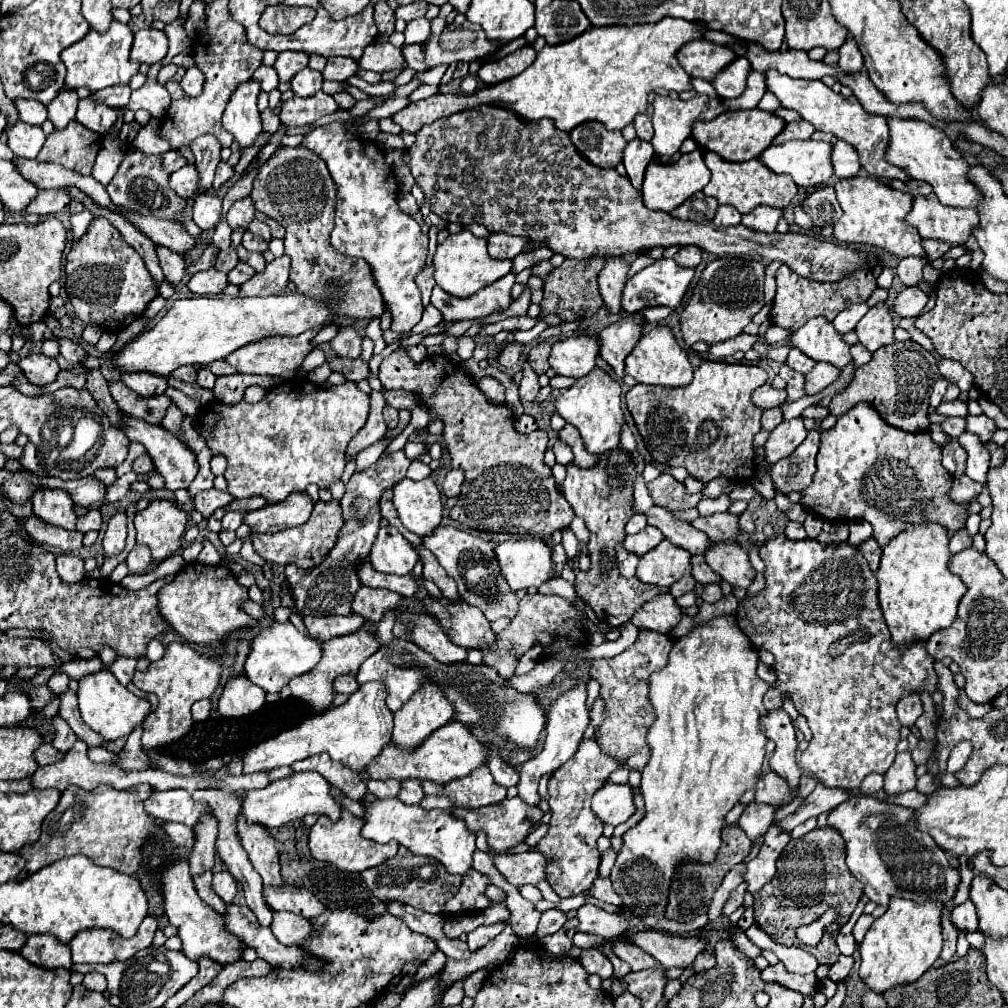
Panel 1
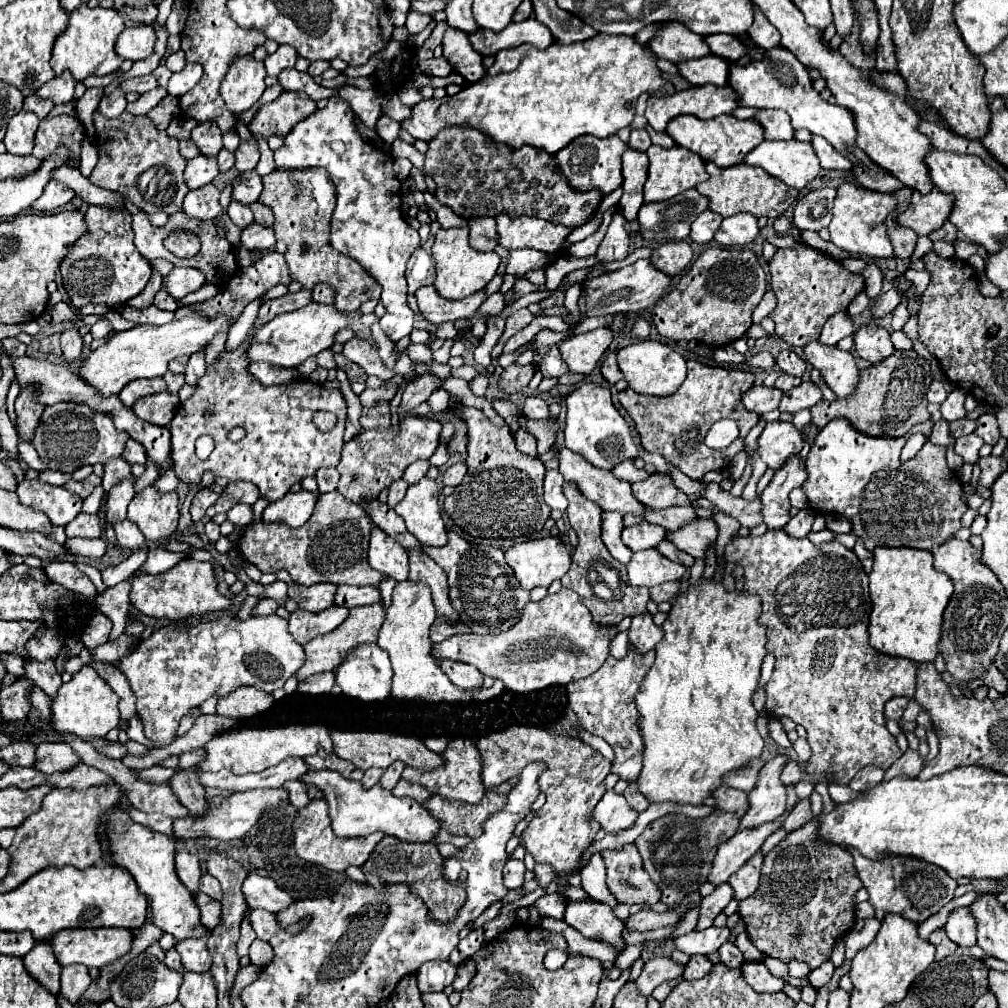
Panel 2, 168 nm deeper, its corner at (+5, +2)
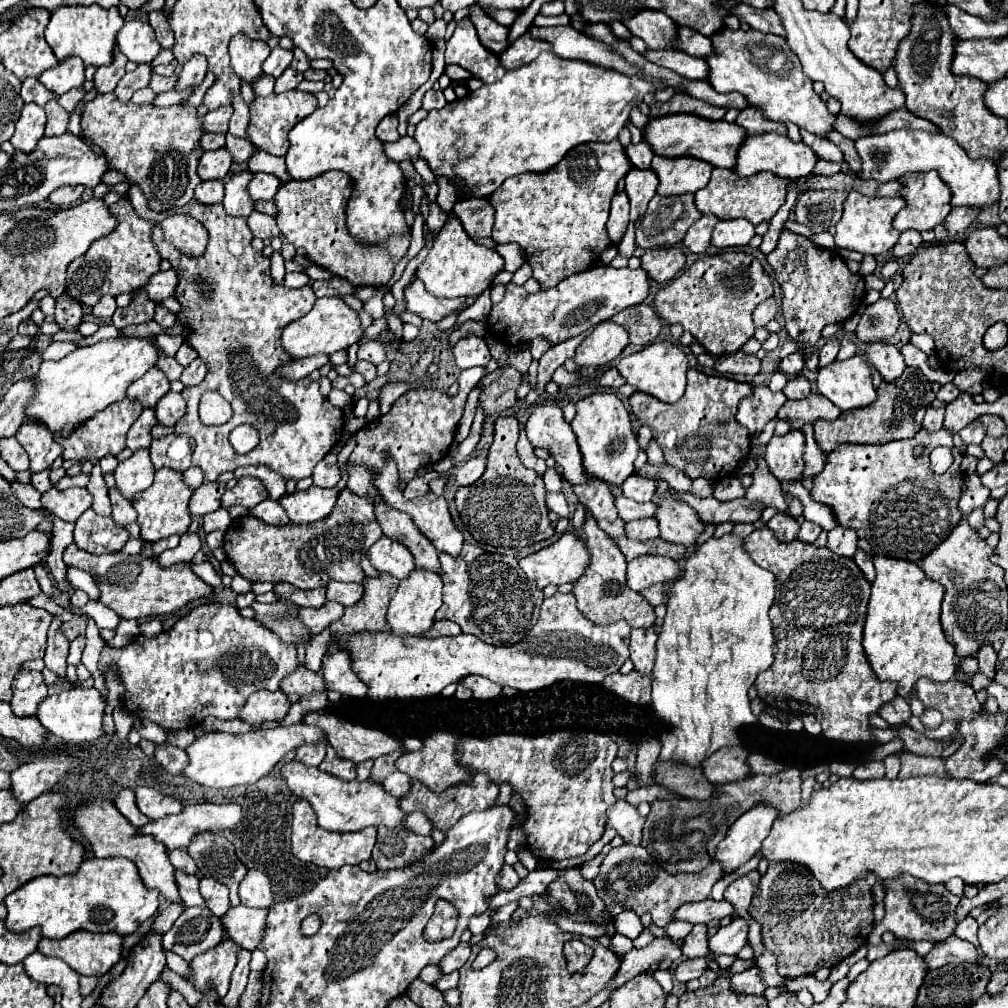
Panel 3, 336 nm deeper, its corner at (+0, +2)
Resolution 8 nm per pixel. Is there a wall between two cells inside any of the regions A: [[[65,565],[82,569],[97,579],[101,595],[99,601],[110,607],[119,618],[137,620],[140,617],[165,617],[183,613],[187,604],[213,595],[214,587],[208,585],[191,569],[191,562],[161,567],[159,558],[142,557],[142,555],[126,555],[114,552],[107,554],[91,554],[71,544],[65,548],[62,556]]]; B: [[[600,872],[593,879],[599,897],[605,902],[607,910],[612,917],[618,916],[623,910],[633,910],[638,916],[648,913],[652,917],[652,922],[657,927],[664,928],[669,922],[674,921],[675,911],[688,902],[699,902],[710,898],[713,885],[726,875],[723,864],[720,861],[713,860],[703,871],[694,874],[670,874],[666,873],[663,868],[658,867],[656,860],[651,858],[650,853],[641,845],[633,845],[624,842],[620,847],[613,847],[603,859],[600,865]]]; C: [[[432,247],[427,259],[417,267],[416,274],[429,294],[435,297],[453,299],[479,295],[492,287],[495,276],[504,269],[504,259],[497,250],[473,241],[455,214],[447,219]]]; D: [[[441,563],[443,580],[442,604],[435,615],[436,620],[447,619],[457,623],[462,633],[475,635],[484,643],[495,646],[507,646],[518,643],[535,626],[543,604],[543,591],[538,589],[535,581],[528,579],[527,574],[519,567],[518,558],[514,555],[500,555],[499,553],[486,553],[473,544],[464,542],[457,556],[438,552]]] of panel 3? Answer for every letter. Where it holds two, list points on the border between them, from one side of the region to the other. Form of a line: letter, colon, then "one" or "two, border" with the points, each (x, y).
A: one
B: one
C: one
D: one

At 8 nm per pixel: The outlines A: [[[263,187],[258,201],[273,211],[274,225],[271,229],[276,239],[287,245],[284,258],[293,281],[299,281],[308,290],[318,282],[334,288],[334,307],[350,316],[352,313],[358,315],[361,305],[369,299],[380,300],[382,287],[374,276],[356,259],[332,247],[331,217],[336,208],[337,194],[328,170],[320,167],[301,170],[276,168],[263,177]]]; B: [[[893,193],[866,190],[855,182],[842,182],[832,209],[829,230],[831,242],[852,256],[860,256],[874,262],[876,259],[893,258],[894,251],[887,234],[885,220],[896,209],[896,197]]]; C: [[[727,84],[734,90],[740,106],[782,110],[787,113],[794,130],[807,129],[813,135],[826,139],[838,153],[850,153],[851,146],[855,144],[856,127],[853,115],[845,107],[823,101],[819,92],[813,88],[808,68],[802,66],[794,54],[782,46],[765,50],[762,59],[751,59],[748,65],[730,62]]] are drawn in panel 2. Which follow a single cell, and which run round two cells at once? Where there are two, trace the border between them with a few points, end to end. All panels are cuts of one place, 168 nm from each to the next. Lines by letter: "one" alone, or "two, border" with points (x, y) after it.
A: one
B: one
C: one

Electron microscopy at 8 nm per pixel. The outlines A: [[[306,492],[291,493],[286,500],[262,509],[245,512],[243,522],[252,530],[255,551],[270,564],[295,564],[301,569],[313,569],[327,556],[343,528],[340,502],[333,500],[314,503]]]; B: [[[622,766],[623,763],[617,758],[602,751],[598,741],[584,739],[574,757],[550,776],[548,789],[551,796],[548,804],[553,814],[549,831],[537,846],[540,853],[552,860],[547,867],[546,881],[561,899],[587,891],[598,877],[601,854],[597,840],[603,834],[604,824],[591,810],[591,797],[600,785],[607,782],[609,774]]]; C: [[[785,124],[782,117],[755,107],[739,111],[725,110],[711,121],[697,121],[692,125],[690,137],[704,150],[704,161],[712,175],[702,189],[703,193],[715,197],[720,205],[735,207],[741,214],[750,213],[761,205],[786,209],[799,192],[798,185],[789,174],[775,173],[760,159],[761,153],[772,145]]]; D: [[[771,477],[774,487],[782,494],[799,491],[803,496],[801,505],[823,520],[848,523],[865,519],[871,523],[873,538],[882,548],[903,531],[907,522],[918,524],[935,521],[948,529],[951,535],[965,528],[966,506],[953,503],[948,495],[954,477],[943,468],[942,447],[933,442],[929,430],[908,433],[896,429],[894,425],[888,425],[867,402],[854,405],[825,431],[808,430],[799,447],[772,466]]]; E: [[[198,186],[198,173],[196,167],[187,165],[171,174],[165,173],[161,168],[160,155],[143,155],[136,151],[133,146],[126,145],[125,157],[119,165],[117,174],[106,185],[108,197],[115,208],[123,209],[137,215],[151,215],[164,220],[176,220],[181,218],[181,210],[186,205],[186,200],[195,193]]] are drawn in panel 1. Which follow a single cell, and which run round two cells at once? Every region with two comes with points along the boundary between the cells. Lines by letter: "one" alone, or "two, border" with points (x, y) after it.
A: two, border (314, 503), (310, 515), (301, 524), (271, 533), (253, 532)
B: one
C: two, border (704, 150), (713, 150), (727, 160), (745, 161), (750, 158), (759, 158)
D: two, border (821, 432), (815, 456), (815, 470), (812, 474), (811, 482), (800, 492)
E: two, border (169, 174), (167, 179), (168, 186), (185, 200)

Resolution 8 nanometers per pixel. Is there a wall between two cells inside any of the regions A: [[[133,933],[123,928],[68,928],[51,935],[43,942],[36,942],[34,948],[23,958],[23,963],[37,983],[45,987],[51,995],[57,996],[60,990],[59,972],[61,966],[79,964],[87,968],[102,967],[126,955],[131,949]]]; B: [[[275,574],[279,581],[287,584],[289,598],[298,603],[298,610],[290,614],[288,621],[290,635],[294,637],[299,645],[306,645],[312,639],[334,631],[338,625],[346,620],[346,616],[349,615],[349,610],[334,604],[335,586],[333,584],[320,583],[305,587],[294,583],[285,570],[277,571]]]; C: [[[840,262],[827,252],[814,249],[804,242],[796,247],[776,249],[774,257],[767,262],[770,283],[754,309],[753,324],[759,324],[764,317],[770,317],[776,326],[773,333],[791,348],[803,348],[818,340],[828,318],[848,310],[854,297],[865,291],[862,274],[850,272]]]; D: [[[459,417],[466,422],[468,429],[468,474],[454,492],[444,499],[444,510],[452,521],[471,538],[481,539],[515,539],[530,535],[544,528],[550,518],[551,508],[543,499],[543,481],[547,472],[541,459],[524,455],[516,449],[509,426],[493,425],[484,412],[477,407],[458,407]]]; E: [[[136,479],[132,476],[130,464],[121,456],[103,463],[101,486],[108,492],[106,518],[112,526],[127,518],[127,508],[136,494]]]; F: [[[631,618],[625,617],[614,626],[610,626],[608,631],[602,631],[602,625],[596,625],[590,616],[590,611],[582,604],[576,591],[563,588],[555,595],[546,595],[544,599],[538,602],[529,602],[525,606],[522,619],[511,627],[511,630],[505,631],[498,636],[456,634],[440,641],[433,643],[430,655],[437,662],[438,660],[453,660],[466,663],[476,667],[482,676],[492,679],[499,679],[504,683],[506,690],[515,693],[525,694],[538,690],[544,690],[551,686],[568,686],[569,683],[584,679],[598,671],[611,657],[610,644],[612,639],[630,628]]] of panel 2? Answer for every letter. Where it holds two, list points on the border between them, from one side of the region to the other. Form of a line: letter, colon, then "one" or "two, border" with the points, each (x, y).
A: two, border (44, 941), (50, 945), (55, 960), (61, 965)
B: two, border (334, 604), (318, 612), (299, 608)
C: two, border (768, 289), (773, 292), (776, 300), (776, 304), (768, 316)
D: one
E: two, border (131, 476), (120, 478), (109, 489), (109, 492)
F: one

